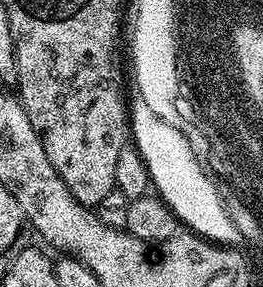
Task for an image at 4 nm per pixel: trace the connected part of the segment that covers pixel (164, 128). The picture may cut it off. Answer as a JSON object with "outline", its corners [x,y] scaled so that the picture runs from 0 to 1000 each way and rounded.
{"outline":[[[521,341],[510,345],[510,362],[506,352],[498,362],[498,474],[510,491],[551,488],[551,519],[536,530],[551,575],[612,578],[620,641],[658,641],[654,704],[719,704],[764,711],[764,725],[795,725],[787,774],[711,774],[700,791],[715,805],[844,857],[901,857],[920,847],[909,798],[894,791],[894,774],[878,774],[871,739],[856,728],[848,683],[825,672],[821,648],[795,631],[798,603],[772,582],[768,561],[719,505],[719,484],[692,449],[608,418],[536,345]]]}

